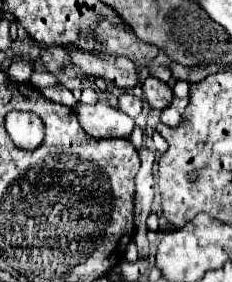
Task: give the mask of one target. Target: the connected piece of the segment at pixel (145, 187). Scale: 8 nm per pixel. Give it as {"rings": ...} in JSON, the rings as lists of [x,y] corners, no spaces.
{"rings":[[[142,147],[139,151],[140,168],[135,177],[135,236],[133,242],[139,250],[139,258],[149,258],[149,242],[145,238],[147,232],[147,216],[151,212],[155,192],[155,180],[153,174],[153,162],[155,155],[151,150]]]}

